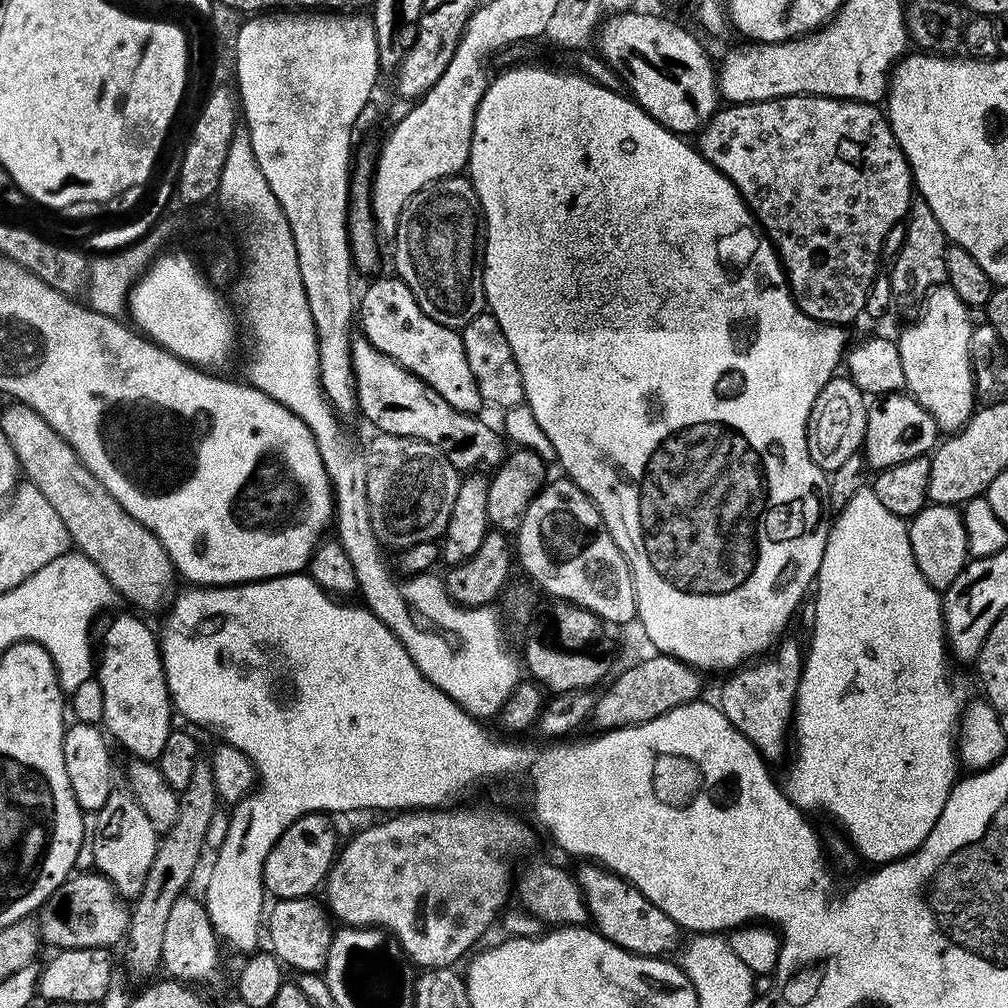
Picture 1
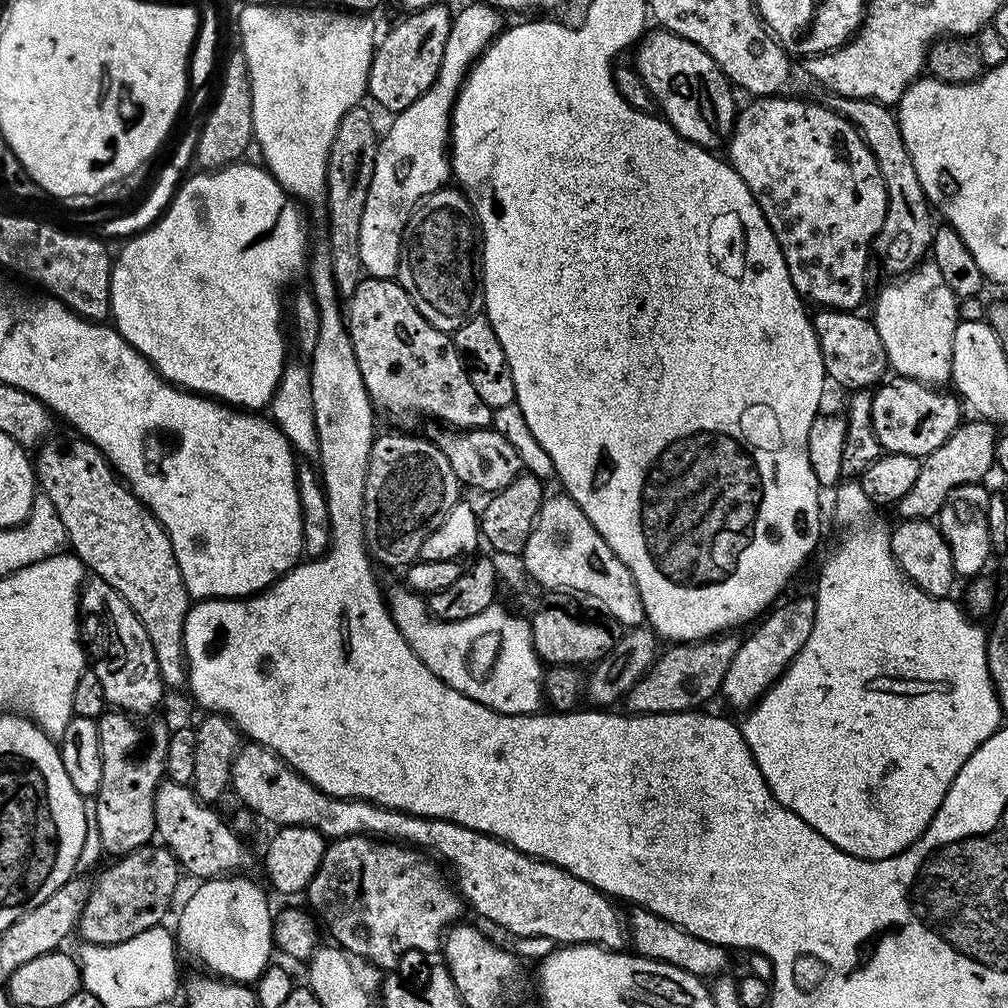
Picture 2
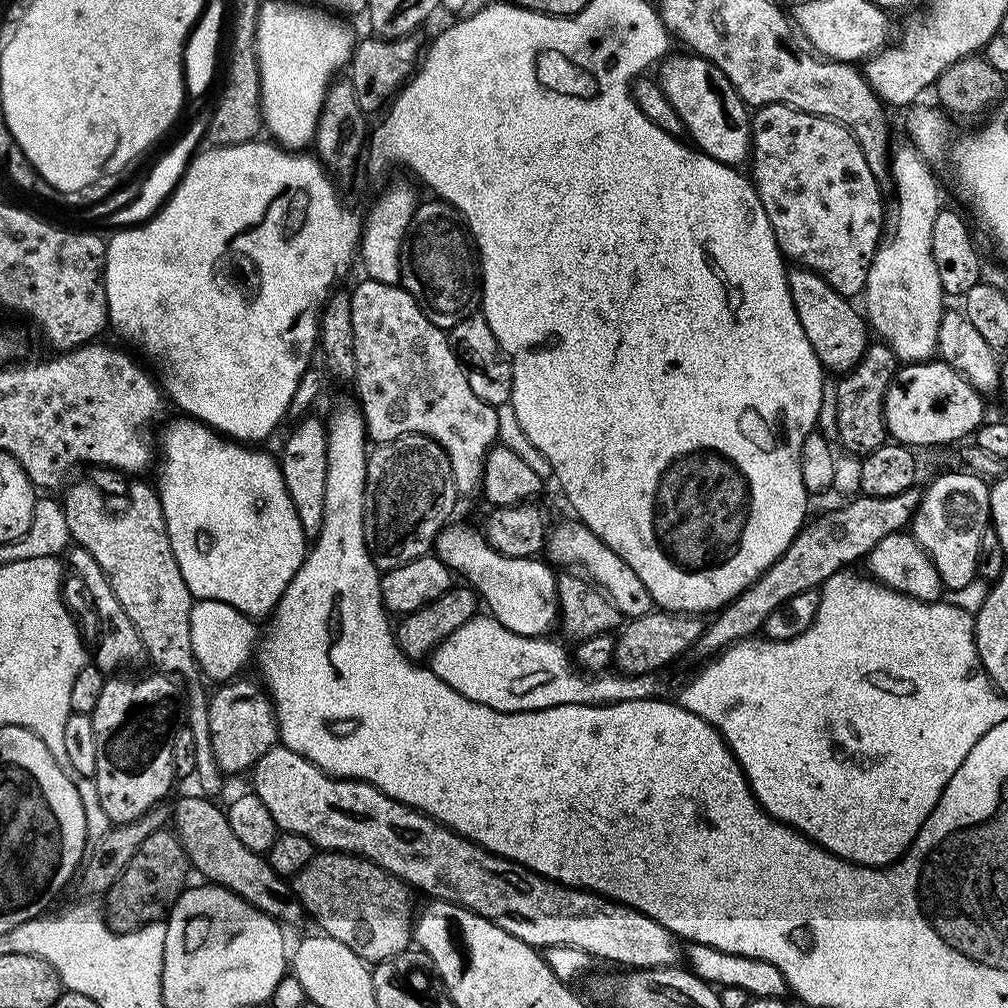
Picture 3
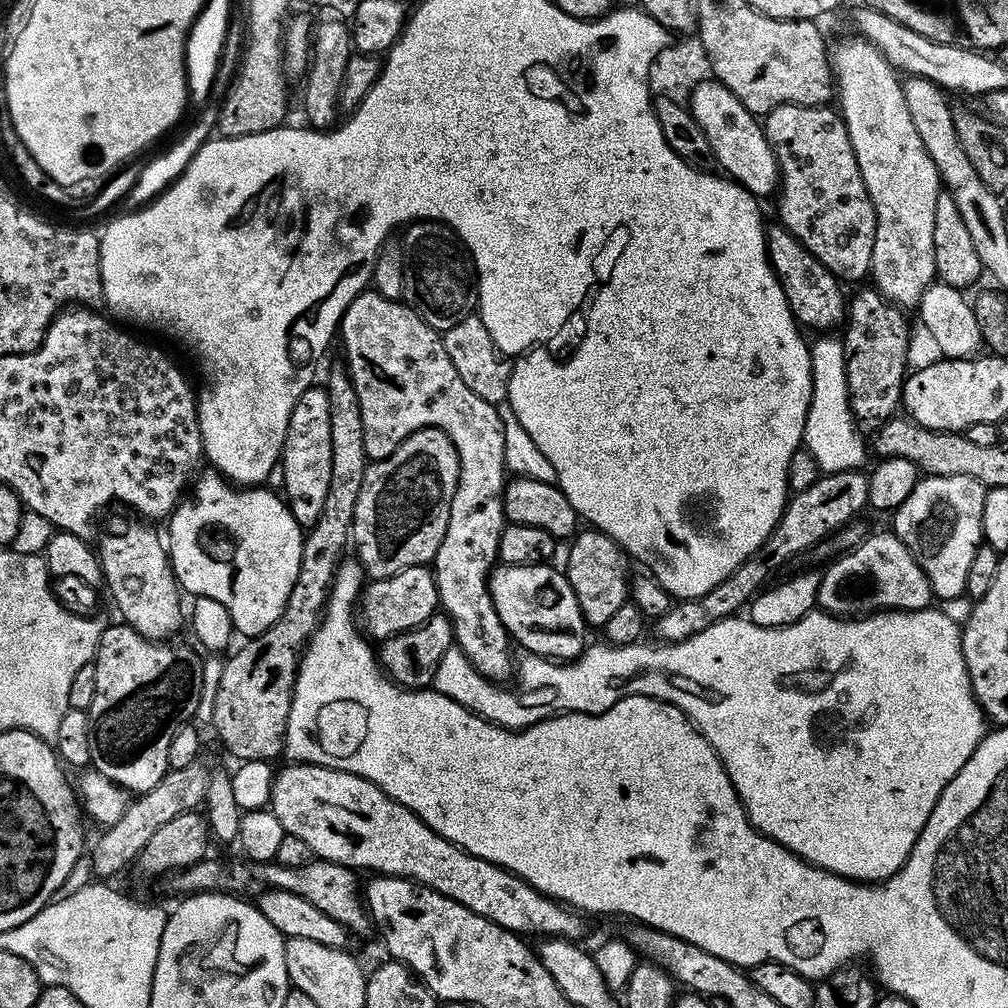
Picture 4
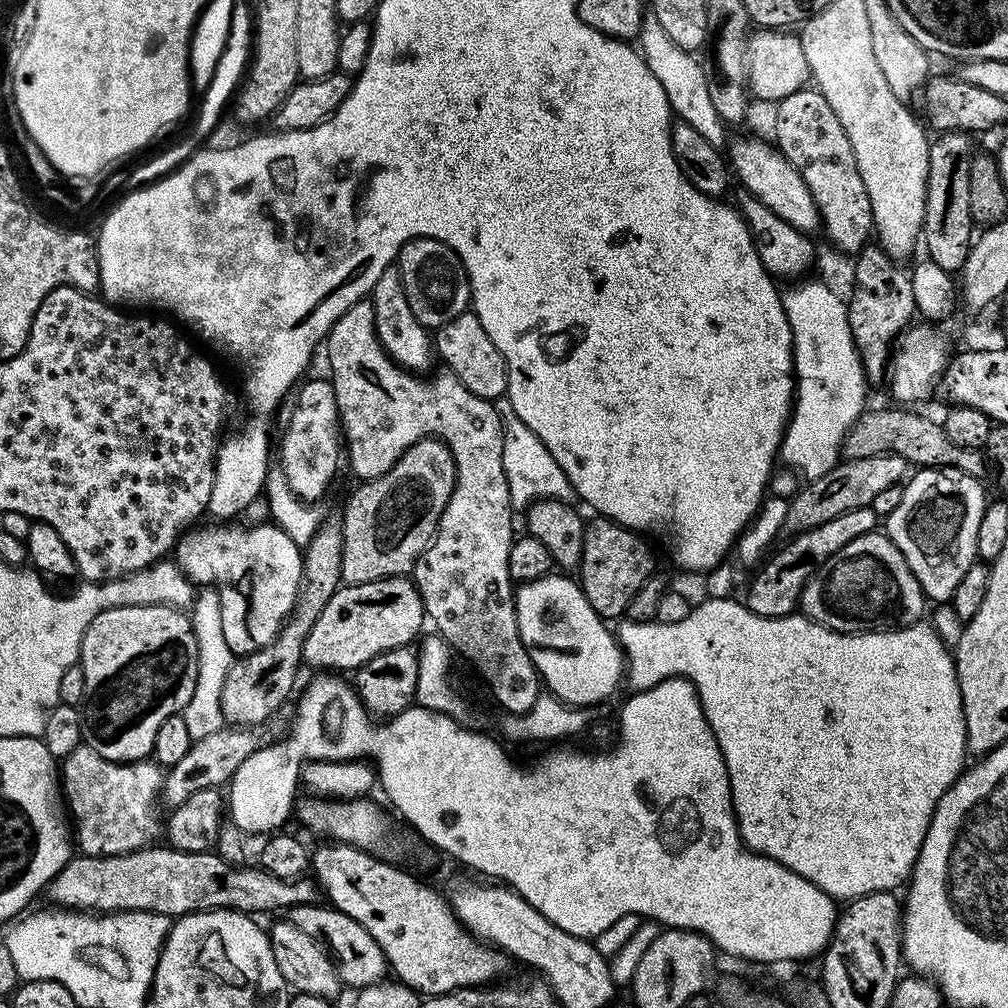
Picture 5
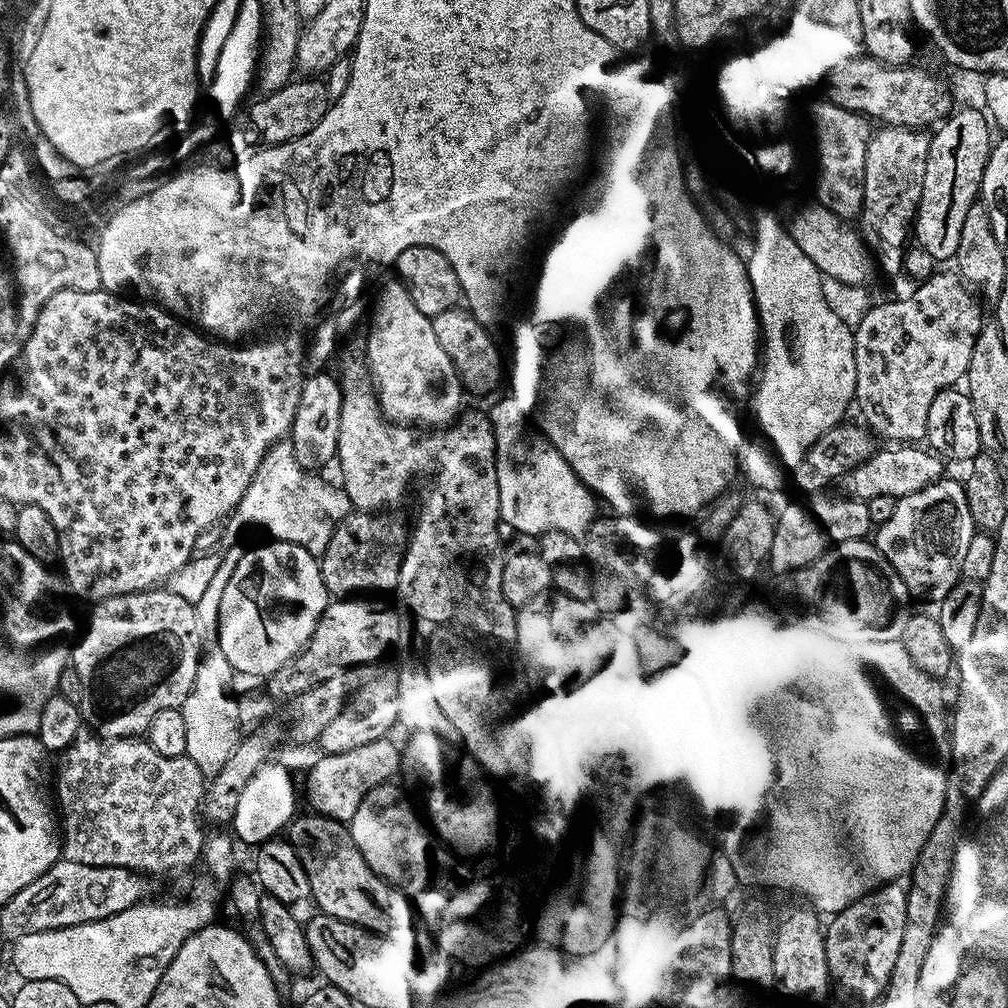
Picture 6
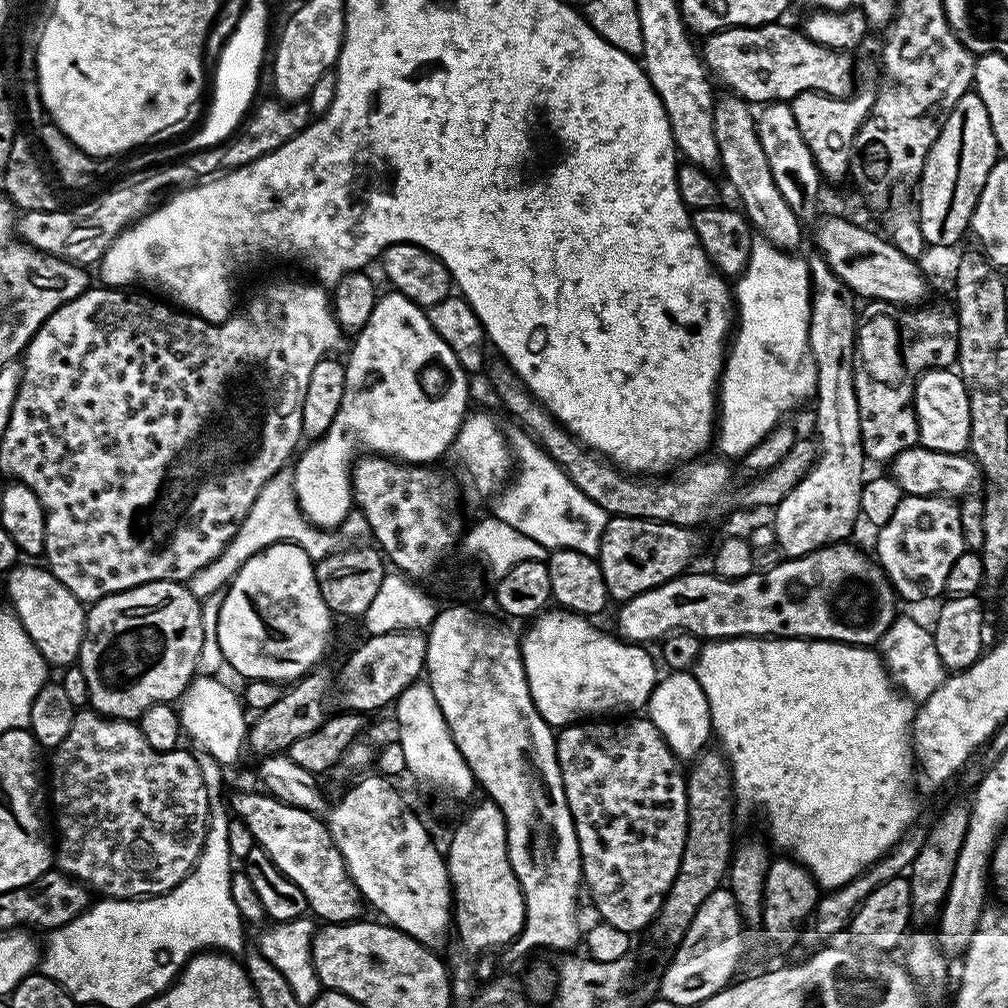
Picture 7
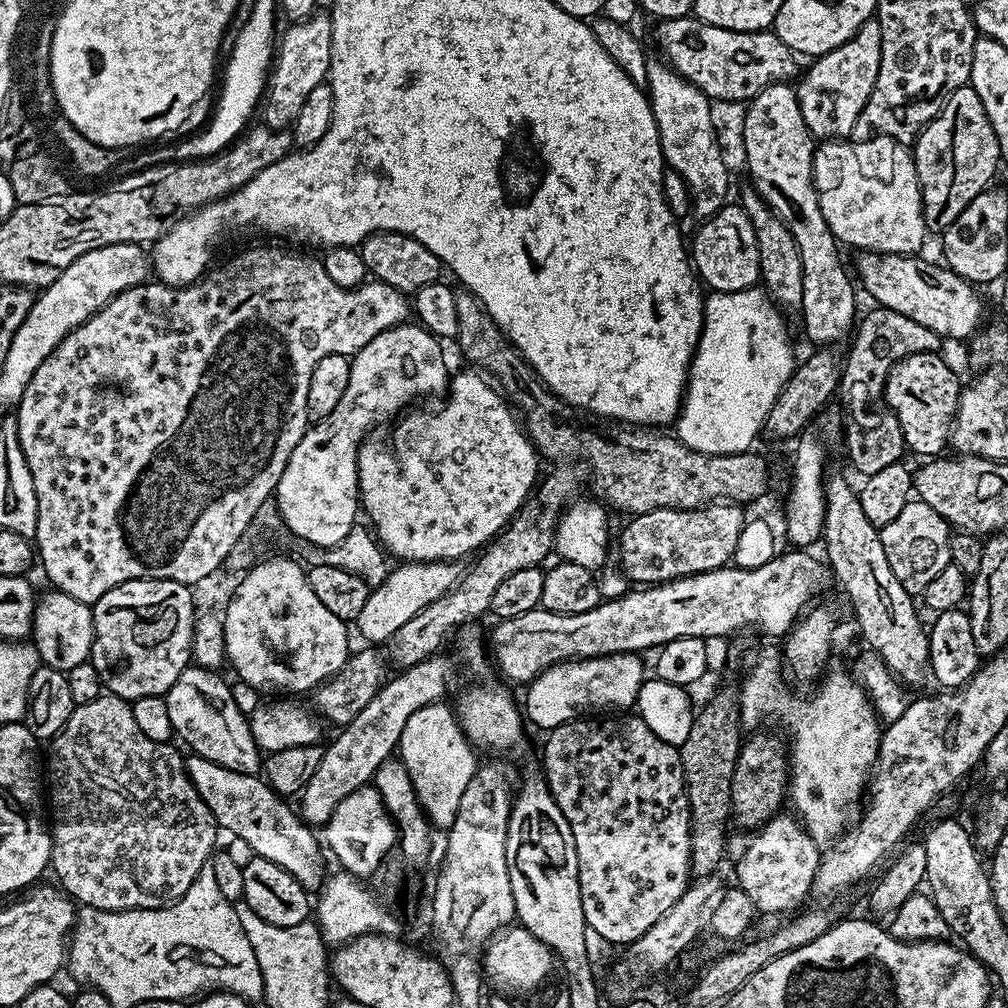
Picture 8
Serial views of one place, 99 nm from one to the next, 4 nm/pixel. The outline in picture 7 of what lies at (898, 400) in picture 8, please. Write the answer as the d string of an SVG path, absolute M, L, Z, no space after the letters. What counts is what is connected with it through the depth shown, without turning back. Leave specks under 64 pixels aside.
M931 368L918 377L912 390L912 408L916 411L920 444L939 452L963 453L970 438L970 398L959 371L952 368Z

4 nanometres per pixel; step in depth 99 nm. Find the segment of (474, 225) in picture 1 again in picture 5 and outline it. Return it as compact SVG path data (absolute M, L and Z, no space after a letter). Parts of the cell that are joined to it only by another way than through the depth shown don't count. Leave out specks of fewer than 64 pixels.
M419 236L400 247L398 267L402 274L402 286L406 290L406 302L414 310L414 318L423 328L435 330L446 326L458 314L469 311L472 303L472 287L464 269L464 263L450 246L429 236Z

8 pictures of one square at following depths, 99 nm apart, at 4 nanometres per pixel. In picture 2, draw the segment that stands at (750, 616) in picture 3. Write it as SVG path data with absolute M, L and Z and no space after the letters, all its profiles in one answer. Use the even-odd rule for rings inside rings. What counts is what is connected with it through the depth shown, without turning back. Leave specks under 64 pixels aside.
M972 418L972 421L961 423L960 427L938 446L929 456L923 457L918 470L918 479L914 482L906 498L898 505L900 520L932 520L939 517L942 502L954 490L963 484L979 484L988 471L993 471L996 462L997 429L987 420ZM721 634L707 640L676 642L661 651L656 661L638 683L628 691L626 704L633 713L649 716L663 712L691 712L699 709L713 695L719 693L722 678L738 654L741 637L736 634Z

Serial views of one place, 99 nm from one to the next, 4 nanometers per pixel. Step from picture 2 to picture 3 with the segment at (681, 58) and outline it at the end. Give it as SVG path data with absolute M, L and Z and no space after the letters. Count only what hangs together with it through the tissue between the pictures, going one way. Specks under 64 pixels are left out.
M684 54L688 56L674 55L669 55L659 65L659 68L661 68L658 79L666 98L670 98L674 110L678 110L678 118L682 118L687 139L699 151L704 152L718 162L733 166L740 166L743 160L745 163L749 159L752 150L752 137L754 135L749 105L745 104L744 99L734 90L734 86L730 86L726 74L722 74L722 70L714 67L709 60L695 54Z

